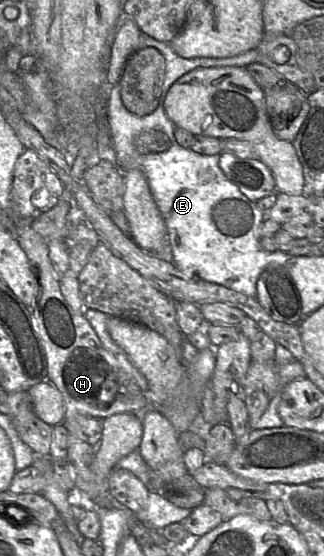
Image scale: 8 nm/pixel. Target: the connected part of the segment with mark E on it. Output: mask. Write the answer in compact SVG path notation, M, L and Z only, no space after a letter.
M144 34L142 35L142 48L146 47L159 50L165 59L166 69L162 93L157 109L151 115L138 117L124 107L120 84L112 87L106 109L107 124L115 151L115 164L122 173L139 169L146 177L152 197L166 223L173 263L185 276L221 285L250 297L256 297L257 281L265 269L263 261L273 259L273 255L279 253L278 250L267 252L260 246L260 227L265 220L265 215L255 202L246 198L238 187L227 179L219 167L219 155L200 155L191 149L181 147L176 142L175 126L167 117L164 104L170 87L190 71L197 68L246 67L250 63L257 62L258 51L253 49L228 58L183 58L173 51L170 43L157 41Z

